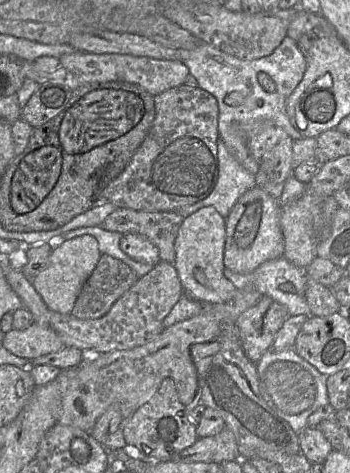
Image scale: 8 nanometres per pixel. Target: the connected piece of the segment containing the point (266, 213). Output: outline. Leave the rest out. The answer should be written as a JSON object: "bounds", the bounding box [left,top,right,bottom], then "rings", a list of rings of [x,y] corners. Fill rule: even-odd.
{"bounds":[223,187,284,274],"rings":[[[260,187],[246,191],[226,217],[223,261],[226,269],[240,274],[254,271],[266,261],[284,253],[284,238],[280,225],[281,204]]]}

